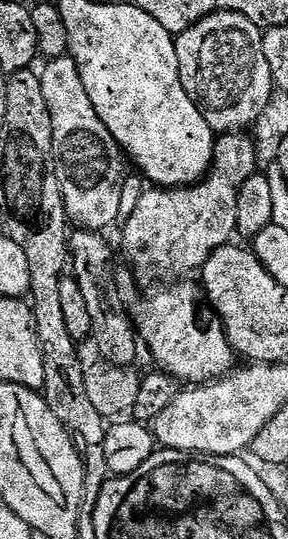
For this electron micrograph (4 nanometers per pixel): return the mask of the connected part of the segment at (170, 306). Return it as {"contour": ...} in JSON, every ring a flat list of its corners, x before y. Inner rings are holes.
{"contour":[[177,285,166,293,158,295,154,301,145,301,137,310,132,310,131,316,134,326,143,342,144,348,153,352,153,357,158,361,164,372,176,377,178,382,188,383,196,387,210,381,218,380,234,368,235,352,229,337,225,334,225,325,212,308,197,302,197,293,185,285]]}

